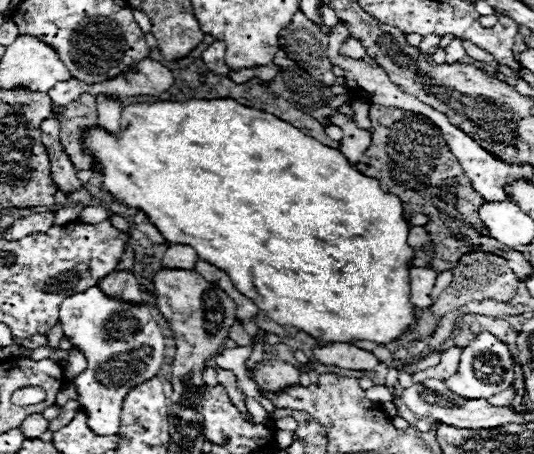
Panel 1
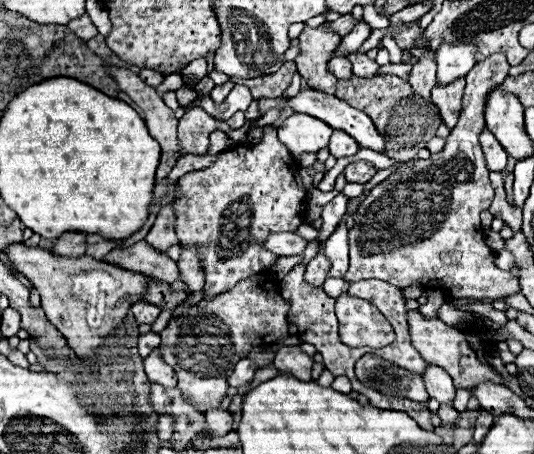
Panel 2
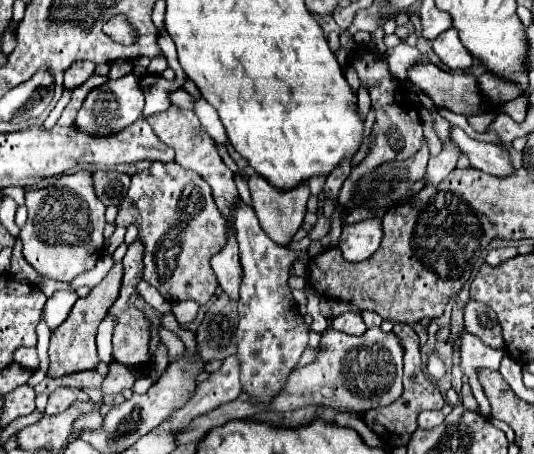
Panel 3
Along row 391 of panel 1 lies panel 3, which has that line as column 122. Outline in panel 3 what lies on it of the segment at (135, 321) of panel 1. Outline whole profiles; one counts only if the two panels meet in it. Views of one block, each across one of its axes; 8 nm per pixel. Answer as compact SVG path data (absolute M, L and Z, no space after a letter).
M130 72L118 80L108 80L106 84L94 88L88 98L84 100L82 108L78 110L76 122L74 126L78 126L78 130L86 130L94 136L110 136L116 134L118 130L124 130L124 126L134 124L138 118L142 118L142 88L138 78Z

